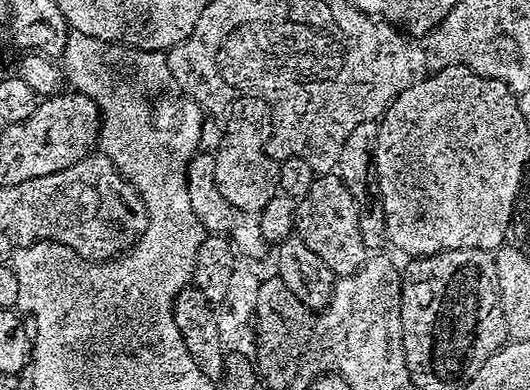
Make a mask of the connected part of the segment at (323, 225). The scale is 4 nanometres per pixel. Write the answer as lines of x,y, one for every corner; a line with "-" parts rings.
338,174
316,175
309,192
297,200
295,232
301,238
301,242
305,242
305,246
309,246
309,250
313,250
313,254
317,254
317,258
325,261
325,266
329,266
329,270
333,270
336,277
351,276
354,272
356,275
368,258
369,250
361,238
359,207
353,198
353,194
349,194
345,182

